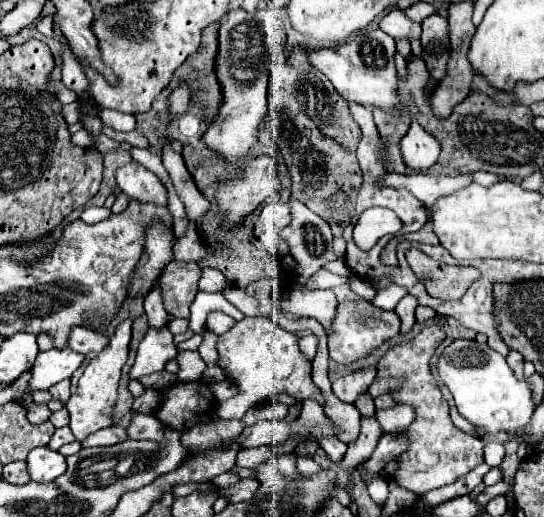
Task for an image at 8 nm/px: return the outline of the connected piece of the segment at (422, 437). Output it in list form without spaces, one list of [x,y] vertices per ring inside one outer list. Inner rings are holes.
[[[439,325],[425,327],[411,343],[389,349],[377,365],[377,379],[403,377],[401,387],[397,391],[391,391],[391,397],[395,399],[395,403],[411,405],[415,409],[415,419],[405,431],[407,437],[411,437],[411,445],[407,447],[407,453],[399,455],[397,469],[393,473],[397,485],[415,495],[423,495],[431,489],[449,485],[483,463],[483,443],[453,425],[449,417],[449,405],[429,371],[429,359],[433,357],[437,345],[443,343],[443,339],[445,333]]]

